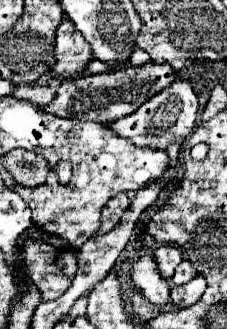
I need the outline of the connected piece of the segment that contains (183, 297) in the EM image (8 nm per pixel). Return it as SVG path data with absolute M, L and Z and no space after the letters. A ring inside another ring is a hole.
M198 274L198 276L192 278L190 282L186 282L186 284L182 284L182 286L174 286L174 288L170 290L170 298L172 298L178 306L188 308L188 306L192 306L192 304L196 304L196 302L200 300L200 296L204 294L204 290L206 290L206 280L204 280L202 274Z

